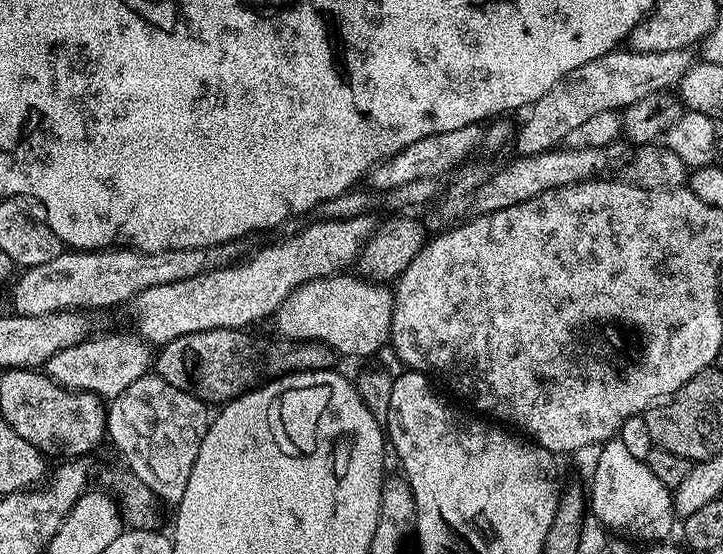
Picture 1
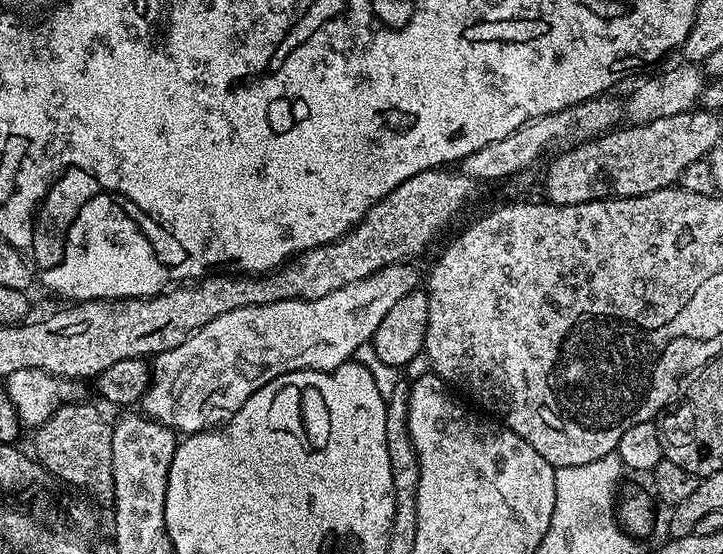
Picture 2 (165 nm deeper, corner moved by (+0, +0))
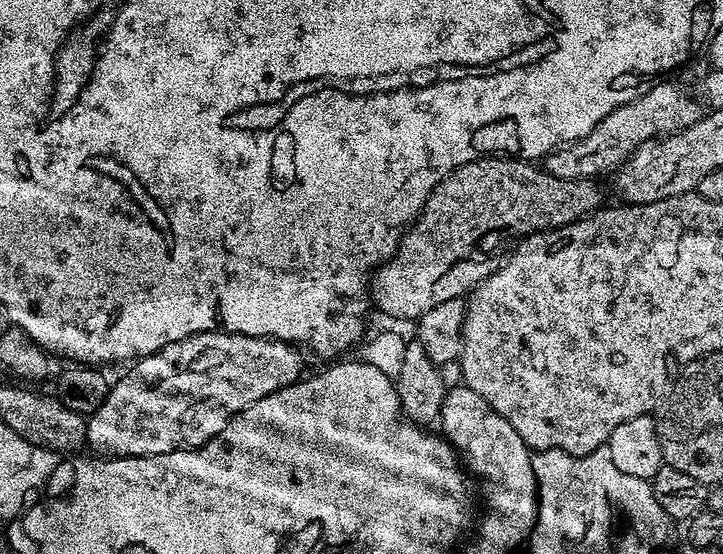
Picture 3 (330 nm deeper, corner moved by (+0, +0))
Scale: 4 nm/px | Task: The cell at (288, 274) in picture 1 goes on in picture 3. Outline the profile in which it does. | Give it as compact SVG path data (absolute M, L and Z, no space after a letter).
M483 156L481 160L474 162L466 162L462 166L458 166L458 170L454 170L443 180L438 186L434 186L434 190L430 194L430 198L424 203L424 208L420 215L408 225L405 233L400 238L400 244L396 247L396 253L388 260L384 261L370 277L370 300L380 312L385 312L388 316L393 316L396 320L409 320L414 322L419 316L424 314L426 310L432 310L434 306L438 306L442 302L450 302L451 300L459 300L467 297L472 289L480 285L484 279L496 271L498 267L498 256L496 260L496 244L503 242L507 236L516 236L515 238L523 238L529 236L532 232L547 232L549 228L561 228L563 224L569 224L575 220L582 220L585 216L592 215L601 207L599 183L592 180L563 180L562 178L554 178L554 174L545 172L543 167L537 166L535 163L509 158L507 156Z

